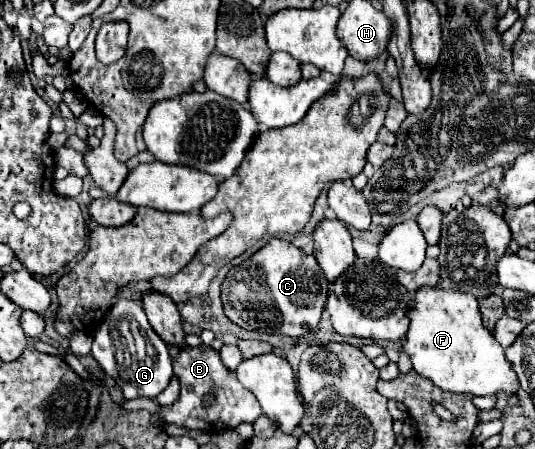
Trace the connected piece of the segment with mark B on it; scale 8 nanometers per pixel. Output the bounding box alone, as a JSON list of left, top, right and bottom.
[160,345,262,431]

